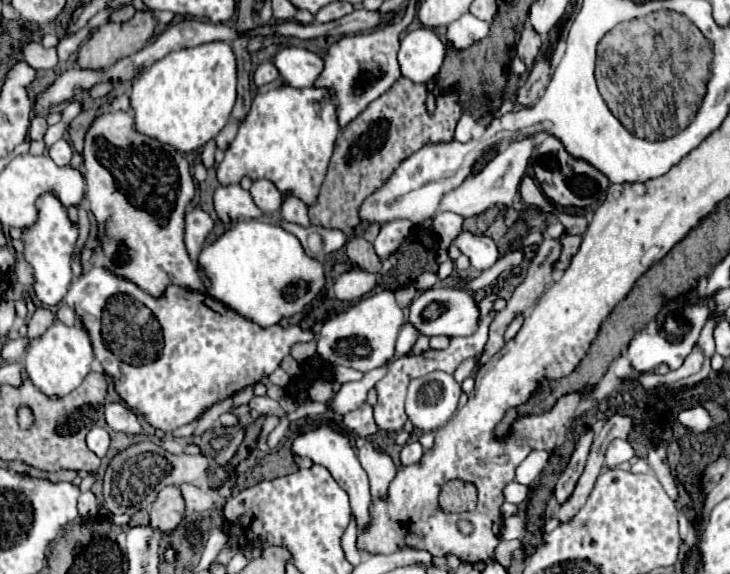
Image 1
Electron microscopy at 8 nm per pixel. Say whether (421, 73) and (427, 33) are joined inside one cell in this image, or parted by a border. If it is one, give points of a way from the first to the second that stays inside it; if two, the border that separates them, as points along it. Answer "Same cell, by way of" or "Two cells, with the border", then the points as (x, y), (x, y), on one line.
Same cell, by way of (423, 53)

